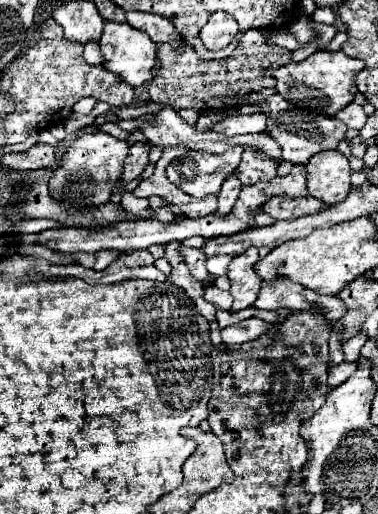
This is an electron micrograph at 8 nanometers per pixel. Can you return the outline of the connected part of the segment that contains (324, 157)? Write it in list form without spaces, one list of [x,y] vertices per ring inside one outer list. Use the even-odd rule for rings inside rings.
[[[320,151],[308,165],[308,193],[326,205],[340,203],[350,189],[350,163],[340,151]]]

